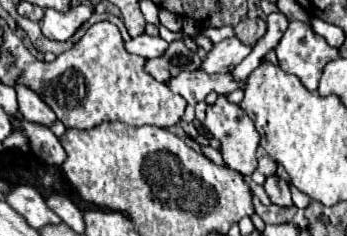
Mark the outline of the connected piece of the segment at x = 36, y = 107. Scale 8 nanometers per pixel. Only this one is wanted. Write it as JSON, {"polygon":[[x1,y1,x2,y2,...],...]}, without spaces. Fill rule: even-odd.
{"polygon":[[16,85,16,93,18,93,18,107,20,107,20,113,32,121,32,123,38,123,38,125,52,125,56,121,56,115,54,111,26,85]]}

